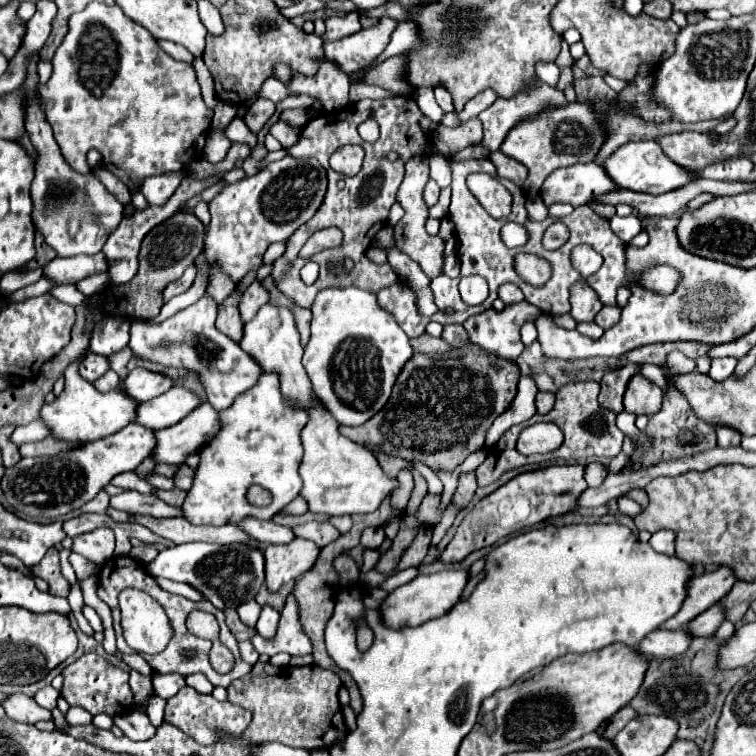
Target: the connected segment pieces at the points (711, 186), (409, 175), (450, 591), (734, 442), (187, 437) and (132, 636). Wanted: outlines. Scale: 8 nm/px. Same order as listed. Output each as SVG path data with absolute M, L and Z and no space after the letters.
M698 180L692 184L686 184L686 188L676 188L672 192L666 194L640 194L640 192L630 192L630 190L622 190L622 192L610 192L604 194L600 198L596 198L598 202L606 202L606 204L632 204L634 208L638 208L640 214L650 214L650 216L672 216L676 212L680 212L692 198L696 198L698 194L712 194L712 196L728 196L728 194L742 194L746 190L752 190L754 186L750 184L742 184L742 182L716 182L716 180Z
M425 156L412 158L405 164L405 178L398 190L398 202L404 208L404 218L396 224L394 228L394 240L396 246L408 254L412 260L418 262L418 266L426 272L428 278L436 278L442 274L442 264L444 264L444 240L440 236L430 236L424 230L424 222L428 218L428 206L422 200L422 192L429 180L429 159Z
M442 570L436 574L420 574L418 578L414 578L412 582L398 586L394 592L388 594L388 598L384 600L384 604L380 606L382 618L390 628L406 628L406 626L420 626L426 620L432 618L440 618L446 612L450 612L454 608L454 604L458 604L466 582L468 582L470 574L468 570Z
M718 428L718 446L720 448L732 448L732 446L738 446L740 444L740 434L732 428Z
M204 402L182 422L156 432L158 446L152 458L156 462L180 464L190 454L198 452L204 444L208 444L208 438L216 436L216 428L220 428L218 412L208 402Z
M124 588L118 600L121 626L128 646L140 654L162 652L172 638L164 608L136 588Z

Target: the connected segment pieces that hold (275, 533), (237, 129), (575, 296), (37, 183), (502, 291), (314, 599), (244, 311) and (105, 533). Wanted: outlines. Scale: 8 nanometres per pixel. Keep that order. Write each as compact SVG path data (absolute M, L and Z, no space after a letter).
M252 516L248 520L240 520L238 528L244 528L244 532L248 532L254 540L260 540L260 544L284 544L296 538L290 528L278 526L272 520L256 520Z
M234 118L230 122L230 128L226 128L226 136L232 140L232 142L242 142L242 144L248 144L250 146L250 152L254 150L256 146L256 134L252 134L250 128L246 128L246 122L240 120L240 118Z
M580 280L570 288L570 304L572 304L570 316L576 322L592 322L594 316L604 306L596 292L586 284L586 280Z
M28 102L26 108L26 130L30 142L38 154L36 158L36 178L32 182L32 224L34 230L44 236L44 242L52 246L58 256L94 254L100 252L108 236L116 230L122 220L124 206L112 196L104 184L92 174L80 174L70 168L70 164L60 154L60 148L52 136L44 112L38 102Z
M502 284L498 288L498 296L504 304L514 304L514 302L522 302L524 296L522 296L522 290L516 286L516 284Z
M388 498L382 502L382 506L380 506L376 512L352 516L352 520L354 520L352 530L350 530L348 534L342 534L342 536L340 536L338 540L334 540L332 544L324 546L324 548L320 550L320 556L318 556L316 564L312 566L312 570L308 570L308 572L300 578L300 582L294 584L294 588L292 588L292 592L290 592L290 594L296 598L298 608L300 608L300 624L302 624L302 630L304 630L304 634L308 634L308 638L312 640L314 662L316 662L320 668L330 668L330 670L334 670L334 672L340 676L342 684L344 684L344 686L348 688L348 692L350 692L350 698L352 698L350 704L352 704L352 710L354 710L356 716L358 716L360 710L362 710L362 698L360 698L358 686L356 686L356 682L352 680L352 676L350 676L348 672L344 672L344 670L340 670L338 666L334 666L334 662L330 660L330 656L326 654L326 648L324 648L324 628L326 628L326 620L330 620L330 616L332 616L334 594L336 594L336 590L338 590L338 586L340 586L338 580L336 580L336 570L332 568L332 562L334 562L334 558L336 558L340 552L350 550L350 548L354 548L354 546L360 544L360 534L362 534L364 528L368 528L368 526L374 526L374 528L376 528L376 526L384 526L384 524L388 522L388 518L390 518L390 500L388 500Z
M254 280L246 290L244 290L244 296L242 296L242 302L240 302L240 316L244 322L252 320L252 316L258 312L258 308L262 304L266 304L270 300L270 294L268 290L262 286L262 280Z
M96 528L90 534L76 536L72 550L92 562L104 562L114 554L114 532L110 528Z

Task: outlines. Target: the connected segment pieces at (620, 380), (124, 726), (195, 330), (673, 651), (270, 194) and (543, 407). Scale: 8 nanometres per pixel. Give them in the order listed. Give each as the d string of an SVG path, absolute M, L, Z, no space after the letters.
M624 364L624 366L616 368L616 370L606 372L604 378L600 380L602 390L600 390L598 402L600 402L604 408L614 410L616 414L618 414L620 410L624 410L624 406L622 406L622 396L624 396L624 392L626 392L628 380L630 380L636 372L638 372L638 366L634 366L634 364Z
M130 710L126 714L114 716L114 724L130 738L130 740L150 740L156 734L156 728L150 724L148 716L138 710Z
M208 292L196 304L188 306L186 310L178 312L176 316L168 318L158 326L132 322L128 346L140 358L148 358L152 362L160 362L164 366L174 366L174 368L184 366L190 372L196 372L206 388L208 402L216 410L230 408L232 400L236 400L236 396L252 388L264 372L260 364L252 360L252 356L240 350L240 346L232 338L224 336L214 326L214 298Z
M658 628L654 632L650 632L638 646L638 652L646 658L674 658L682 652L688 650L692 642L692 636L690 632L686 632L684 628L682 630L664 630L664 628Z
M292 156L272 162L268 168L264 168L256 176L248 176L236 184L228 184L226 190L210 202L212 222L210 222L208 232L206 232L208 264L218 260L222 270L226 274L230 274L234 282L240 282L252 268L262 264L262 256L272 242L286 242L288 236L292 236L292 232L296 232L296 228L306 224L318 212L320 204L324 202L326 188L328 188L326 170L318 164L318 160L314 160L314 158L292 158Z
M538 392L536 394L536 410L538 414L548 414L554 406L554 394L550 392Z

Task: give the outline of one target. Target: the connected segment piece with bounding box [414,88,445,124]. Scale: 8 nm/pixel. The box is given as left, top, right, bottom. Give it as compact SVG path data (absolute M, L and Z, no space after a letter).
M418 88L415 92L414 98L425 116L430 118L436 124L441 123L445 113L435 100L433 88Z

